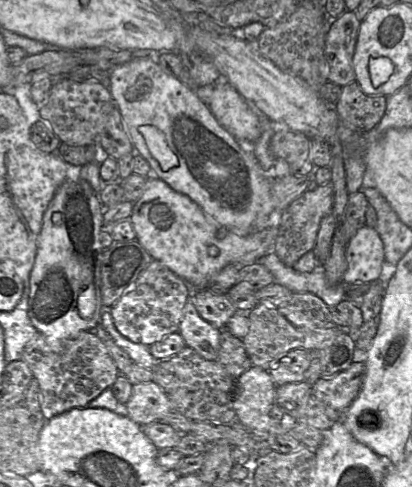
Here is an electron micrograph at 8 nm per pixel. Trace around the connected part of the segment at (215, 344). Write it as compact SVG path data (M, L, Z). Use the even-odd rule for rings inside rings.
M191 296L188 298L178 332L186 346L206 360L215 360L220 349L221 329L215 328L199 315Z

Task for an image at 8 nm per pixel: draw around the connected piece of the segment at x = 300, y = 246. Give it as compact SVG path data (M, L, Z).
M329 181L324 185L318 185L313 190L307 189L282 211L274 252L286 266L293 267L299 258L313 249L320 222L326 215L332 213L332 205L333 188Z

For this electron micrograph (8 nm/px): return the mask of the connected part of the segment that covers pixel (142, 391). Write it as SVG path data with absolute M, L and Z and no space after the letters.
M154 381L134 384L126 407L127 416L140 426L160 422L173 410L167 394Z

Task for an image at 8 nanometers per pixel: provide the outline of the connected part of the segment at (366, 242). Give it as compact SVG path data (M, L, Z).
M367 225L360 228L345 248L347 269L341 283L378 282L382 275L384 245L378 232Z

